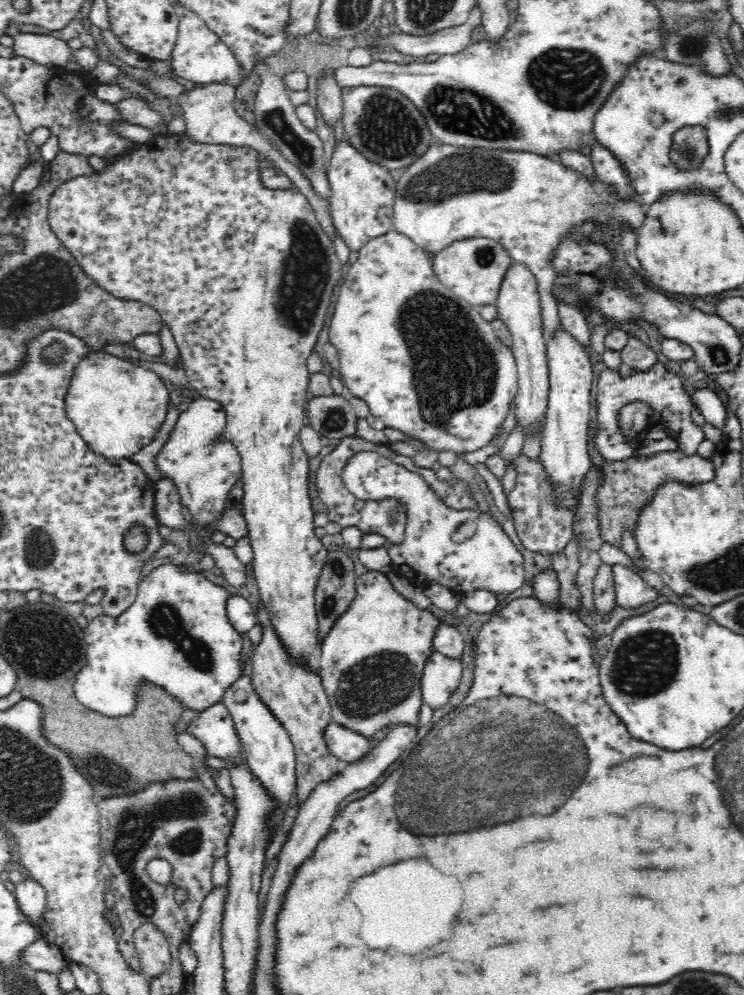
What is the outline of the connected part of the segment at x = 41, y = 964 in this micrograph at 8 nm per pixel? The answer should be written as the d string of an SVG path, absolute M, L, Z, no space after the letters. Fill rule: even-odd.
M44 936L28 944L20 954L18 954L20 963L28 966L31 973L37 970L44 970L52 974L58 974L62 968L70 963L60 949L54 944L49 943Z

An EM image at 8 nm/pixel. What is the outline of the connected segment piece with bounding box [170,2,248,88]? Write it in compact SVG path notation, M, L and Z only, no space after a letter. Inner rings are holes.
M179 2L174 5L174 12L178 17L179 29L176 44L172 50L170 66L176 79L187 84L189 87L195 84L228 83L238 88L248 78L247 72L236 60L235 54L224 44L220 37L208 28L196 12L192 12L186 4Z

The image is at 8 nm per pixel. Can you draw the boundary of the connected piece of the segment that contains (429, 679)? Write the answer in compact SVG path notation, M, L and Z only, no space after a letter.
M433 651L427 659L421 677L421 695L433 710L448 702L462 677L462 658L446 657Z

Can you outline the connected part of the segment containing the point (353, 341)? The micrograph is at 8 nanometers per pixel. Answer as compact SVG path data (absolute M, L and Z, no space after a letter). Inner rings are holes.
M388 232L388 234L384 234L384 236L380 236L374 240L370 240L368 244L366 244L363 248L360 248L358 251L358 258L356 262L350 265L350 269L346 272L346 276L344 278L344 283L340 286L340 292L338 292L338 299L336 300L336 306L334 306L334 314L332 314L332 320L330 320L330 329L329 329L329 342L332 343L338 351L339 354L339 371L342 374L341 379L342 382L346 385L346 388L352 392L354 397L361 398L366 402L369 406L369 413L377 416L382 420L384 426L388 428L395 428L396 430L400 430L405 433L408 437L412 437L421 441L425 444L426 448L433 449L436 453L440 453L442 451L451 451L452 453L456 453L458 456L464 453L475 452L483 447L486 447L488 443L495 438L499 427L502 425L502 422L506 418L508 411L510 410L510 404L515 400L515 396L518 390L517 383L517 366L515 363L515 356L510 349L509 345L505 345L494 332L494 327L480 315L478 311L478 307L471 306L465 300L458 298L448 287L444 286L432 270L432 259L420 246L417 246L408 236L400 234L400 232Z

